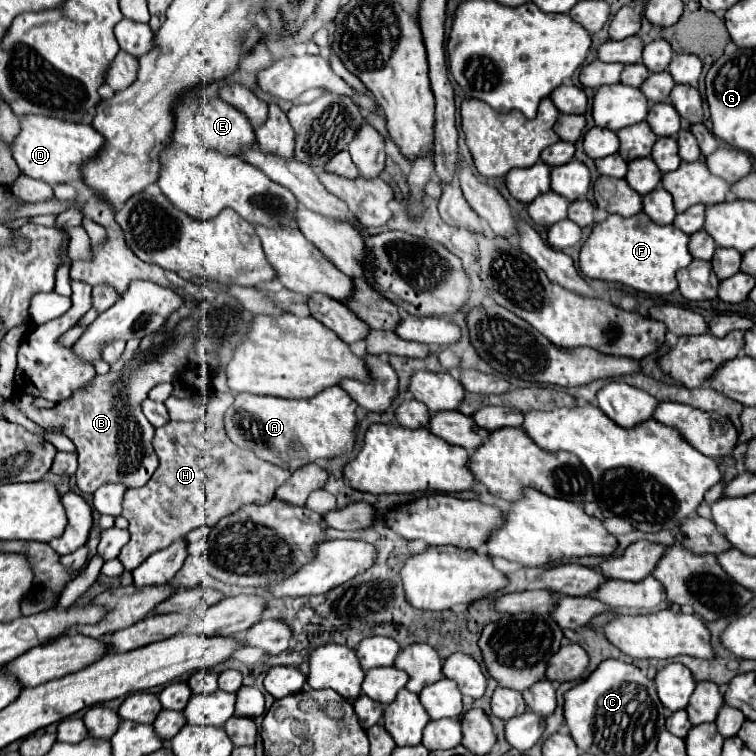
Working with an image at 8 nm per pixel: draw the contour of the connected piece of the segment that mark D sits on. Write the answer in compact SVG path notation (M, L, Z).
M23 115L19 119L21 131L11 143L13 159L17 161L23 175L41 179L49 185L81 181L79 175L81 163L95 157L103 145L103 135L85 123L59 121L57 117L43 117L43 115Z

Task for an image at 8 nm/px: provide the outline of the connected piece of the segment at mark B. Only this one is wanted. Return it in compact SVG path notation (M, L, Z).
M183 319L173 331L145 335L127 367L95 375L93 381L77 389L77 393L67 401L57 403L53 409L35 409L31 405L31 395L15 395L13 399L39 427L61 427L63 433L75 443L79 453L79 469L75 477L81 493L95 493L107 483L123 483L127 489L141 487L157 469L153 449L155 427L143 415L141 403L147 399L153 385L175 381L181 375L195 341L195 319Z

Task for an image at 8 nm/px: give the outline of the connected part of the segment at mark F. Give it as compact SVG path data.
M641 211L633 217L609 215L603 223L597 223L581 247L579 269L589 279L621 283L651 295L669 295L677 289L677 269L687 267L691 261L689 237L675 225L655 225Z

